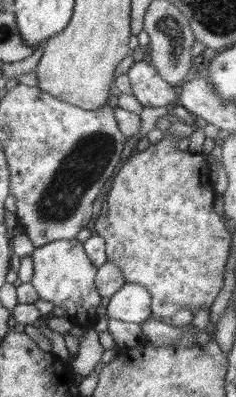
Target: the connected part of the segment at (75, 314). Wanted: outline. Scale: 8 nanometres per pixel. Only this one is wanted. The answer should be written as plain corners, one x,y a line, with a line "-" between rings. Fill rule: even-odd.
77,238
52,241
36,246
30,256
34,265
30,284
38,291
40,299
66,309
73,325
87,330
93,328
94,310
100,305
102,297
94,284
98,268
85,253
84,245

